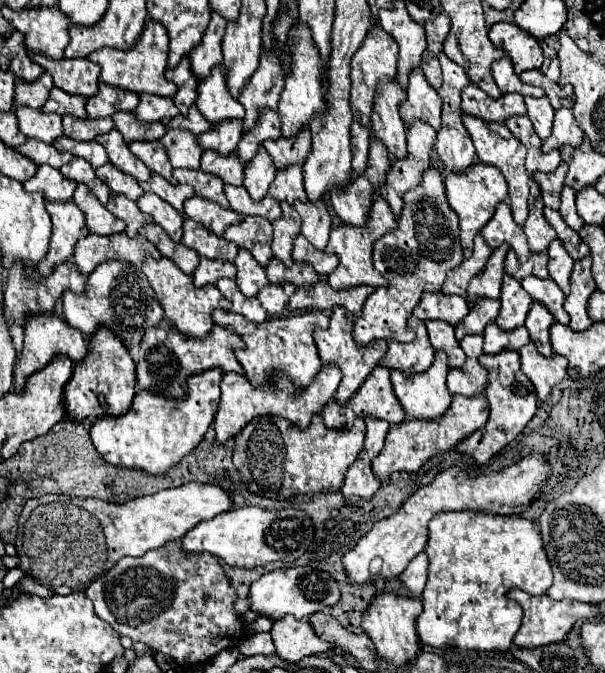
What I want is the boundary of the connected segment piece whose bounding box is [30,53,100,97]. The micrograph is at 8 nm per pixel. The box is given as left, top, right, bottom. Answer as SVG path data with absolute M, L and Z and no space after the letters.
M30 53L30 59L38 65L42 65L54 79L54 85L60 87L66 93L92 97L98 91L98 77L100 67L94 65L90 59L50 59L42 53Z

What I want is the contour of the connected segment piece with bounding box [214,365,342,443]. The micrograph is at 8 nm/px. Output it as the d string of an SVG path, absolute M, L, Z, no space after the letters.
M322 365L318 375L314 377L314 383L310 383L306 389L294 391L294 385L286 373L276 373L272 371L268 375L268 381L260 387L254 387L244 375L238 373L224 373L220 389L222 389L222 399L220 407L216 411L214 427L216 427L216 441L226 443L230 437L234 437L246 423L250 423L258 415L280 415L294 423L296 427L308 427L312 415L320 413L328 401L334 399L334 393L340 385L340 369L336 365Z

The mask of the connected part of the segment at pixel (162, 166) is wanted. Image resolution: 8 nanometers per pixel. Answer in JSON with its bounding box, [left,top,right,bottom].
[130,141,178,183]

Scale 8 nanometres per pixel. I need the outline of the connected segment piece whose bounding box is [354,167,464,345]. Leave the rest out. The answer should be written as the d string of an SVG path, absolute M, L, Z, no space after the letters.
M428 167L422 173L420 185L410 189L402 201L404 209L398 217L398 227L374 243L374 267L388 279L388 287L376 289L366 299L362 313L354 323L354 339L358 345L368 345L376 339L398 339L402 343L414 341L414 331L406 323L408 315L418 305L424 291L438 291L444 283L446 271L464 261L458 237L458 215L446 199L446 185L440 169Z

